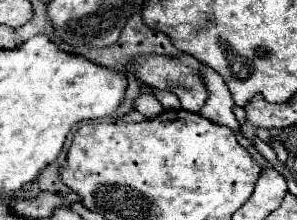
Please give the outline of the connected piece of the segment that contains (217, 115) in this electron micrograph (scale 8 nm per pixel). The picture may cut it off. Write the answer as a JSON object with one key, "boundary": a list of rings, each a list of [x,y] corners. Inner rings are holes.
{"boundary":[[[198,66],[200,74],[204,76],[204,84],[208,88],[208,100],[204,104],[204,108],[200,108],[200,114],[212,122],[230,126],[230,128],[240,128],[238,120],[232,114],[232,98],[230,92],[224,84],[224,80],[220,78],[220,74],[212,72],[212,68],[208,66]]]}

